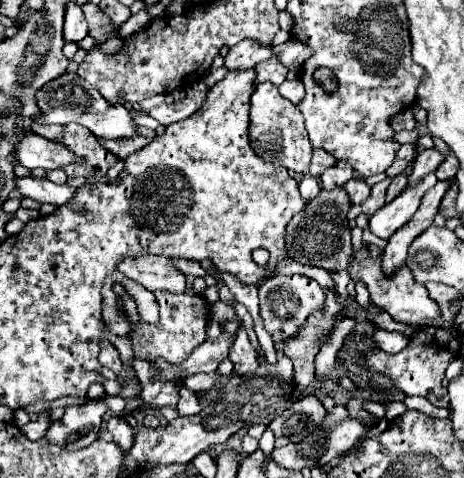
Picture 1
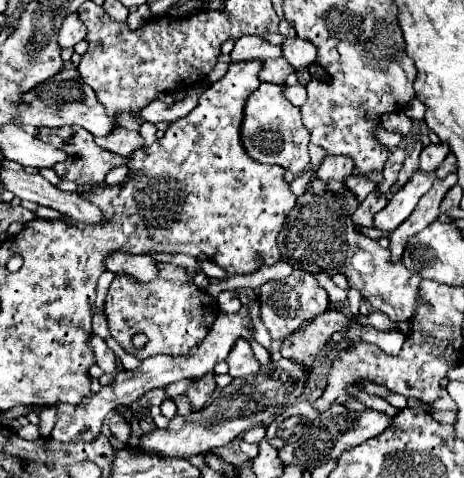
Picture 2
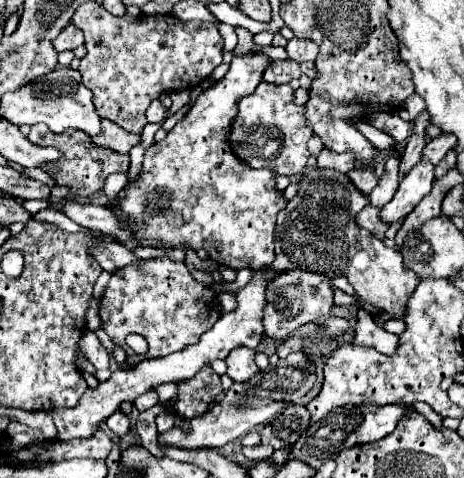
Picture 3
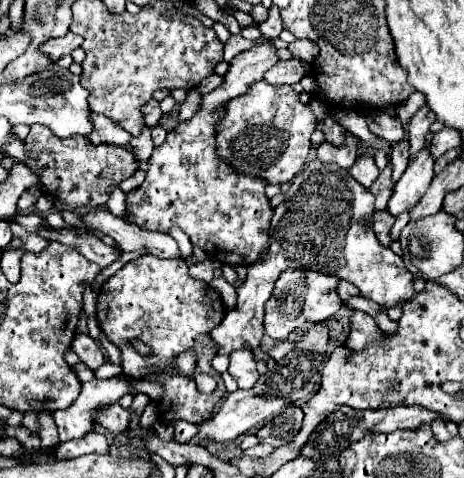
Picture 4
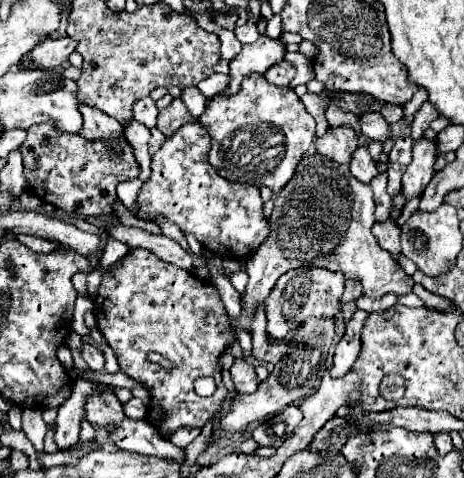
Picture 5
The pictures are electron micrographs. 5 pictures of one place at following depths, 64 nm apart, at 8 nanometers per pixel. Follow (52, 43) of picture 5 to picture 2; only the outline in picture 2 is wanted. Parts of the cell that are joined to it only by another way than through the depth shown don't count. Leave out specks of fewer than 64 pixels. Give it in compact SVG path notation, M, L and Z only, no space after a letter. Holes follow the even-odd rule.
M76 12L68 14L68 18L64 18L64 24L60 28L58 44L62 48L70 48L70 46L76 46L80 40L84 40L84 36L86 36L86 28L84 28L84 22L80 20L80 16Z

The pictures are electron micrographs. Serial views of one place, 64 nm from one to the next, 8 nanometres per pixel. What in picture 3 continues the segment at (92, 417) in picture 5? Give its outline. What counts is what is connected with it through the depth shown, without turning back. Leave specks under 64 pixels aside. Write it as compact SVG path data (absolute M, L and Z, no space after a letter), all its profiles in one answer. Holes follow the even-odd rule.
M120 410L114 412L114 414L106 420L106 424L108 424L108 428L110 428L118 438L124 438L124 436L128 434L128 430L130 430L130 418L128 418L126 414L122 414Z

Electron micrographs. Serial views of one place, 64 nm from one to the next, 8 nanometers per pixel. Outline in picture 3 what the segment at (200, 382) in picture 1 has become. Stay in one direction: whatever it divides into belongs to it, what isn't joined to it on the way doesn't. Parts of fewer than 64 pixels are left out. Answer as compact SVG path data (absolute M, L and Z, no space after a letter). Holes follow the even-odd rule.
M176 382L162 384L162 386L154 388L154 390L158 392L158 396L160 396L160 402L168 402L168 400L172 400L172 398L176 396L176 392L178 392L178 384L176 384Z

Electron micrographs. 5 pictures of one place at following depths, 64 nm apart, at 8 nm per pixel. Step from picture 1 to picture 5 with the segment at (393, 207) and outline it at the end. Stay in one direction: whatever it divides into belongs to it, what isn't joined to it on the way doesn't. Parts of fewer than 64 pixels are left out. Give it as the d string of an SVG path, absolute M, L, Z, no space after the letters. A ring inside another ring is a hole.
M422 138L420 142L414 144L414 158L402 176L400 196L404 200L418 198L424 192L424 188L428 186L428 182L434 176L434 168L432 168L434 160L436 160L436 144L434 142Z

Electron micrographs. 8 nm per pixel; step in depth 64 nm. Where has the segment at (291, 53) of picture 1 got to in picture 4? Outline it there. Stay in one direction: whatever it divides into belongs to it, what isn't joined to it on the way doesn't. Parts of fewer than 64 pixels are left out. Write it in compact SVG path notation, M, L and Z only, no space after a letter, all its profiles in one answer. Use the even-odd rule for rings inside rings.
M294 40L292 44L288 44L288 50L292 52L294 58L304 62L314 62L314 58L318 56L318 48L310 40Z

